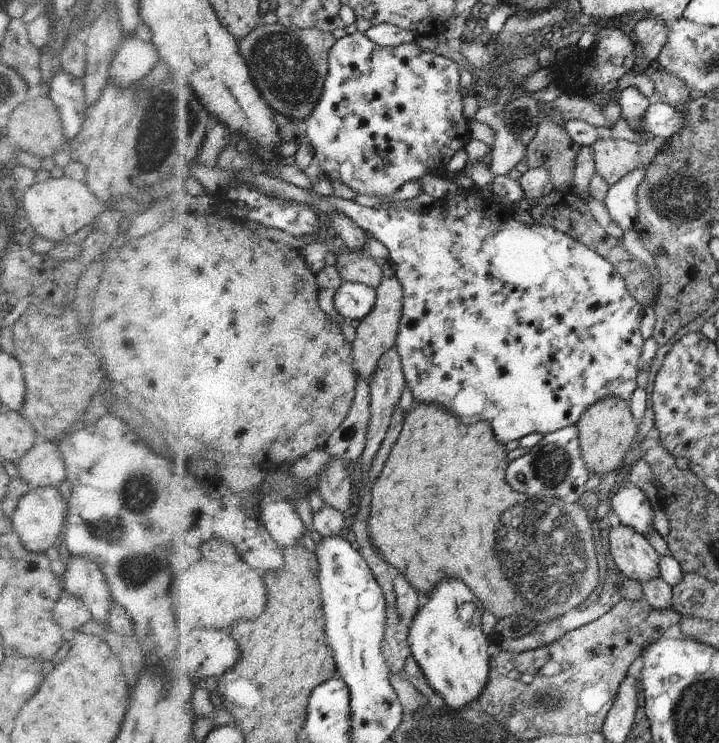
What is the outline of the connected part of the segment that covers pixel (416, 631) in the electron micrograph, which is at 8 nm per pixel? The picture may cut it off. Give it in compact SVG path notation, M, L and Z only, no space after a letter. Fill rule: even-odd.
M444 580L438 588L434 589L424 599L423 608L418 613L413 625L409 639L413 657L423 668L427 683L433 688L433 691L442 697L444 704L450 708L462 710L466 704L471 704L480 698L484 689L487 688L489 681L488 672L491 672L491 666L488 666L488 638L484 636L480 628L480 618L484 610L479 606L479 600L464 586L460 580Z

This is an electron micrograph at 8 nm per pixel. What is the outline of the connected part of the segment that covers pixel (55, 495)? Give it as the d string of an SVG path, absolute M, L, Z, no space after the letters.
M56 487L31 488L21 499L11 516L13 530L20 535L20 540L26 550L31 553L45 553L53 546L58 534L64 531L67 508L69 503L64 499Z

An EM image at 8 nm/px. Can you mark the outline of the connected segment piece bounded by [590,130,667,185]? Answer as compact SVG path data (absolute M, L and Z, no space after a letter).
M601 130L601 137L590 147L594 151L596 173L600 174L609 185L616 184L616 182L622 180L622 178L639 167L644 167L644 170L646 170L655 154L665 147L667 141L667 139L654 137L650 142L641 144L626 139L610 140L606 137L607 134L608 132L605 130Z

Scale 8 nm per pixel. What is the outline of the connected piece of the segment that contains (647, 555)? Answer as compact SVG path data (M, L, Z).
M613 520L608 540L615 570L623 578L640 583L660 578L660 555L644 535Z

